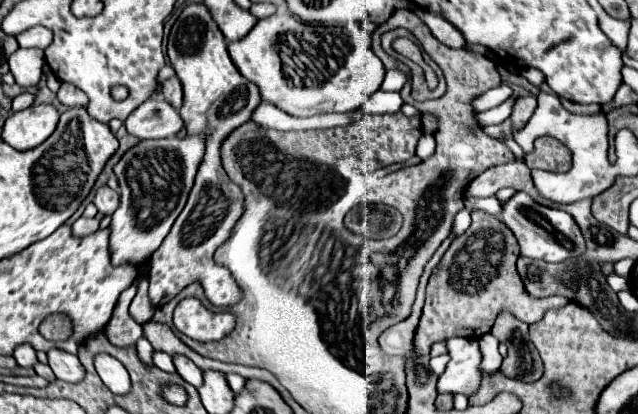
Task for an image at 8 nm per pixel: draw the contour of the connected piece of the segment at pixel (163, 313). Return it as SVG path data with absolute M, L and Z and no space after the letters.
M170 300L168 304L164 304L162 308L156 308L156 314L154 314L154 322L164 322L166 326L170 326L172 330L174 330L174 326L172 326L172 312L174 312L174 308L176 308L176 304L178 304L178 300Z

